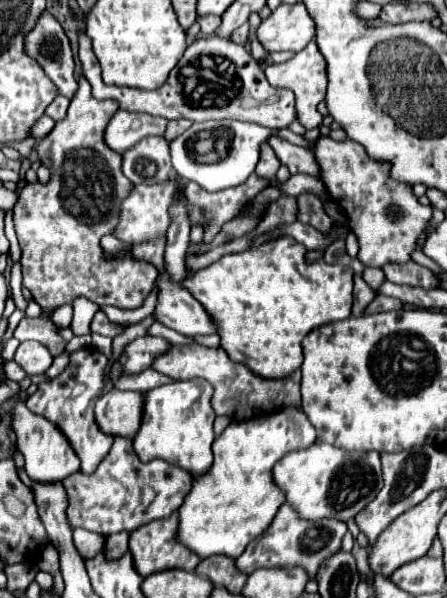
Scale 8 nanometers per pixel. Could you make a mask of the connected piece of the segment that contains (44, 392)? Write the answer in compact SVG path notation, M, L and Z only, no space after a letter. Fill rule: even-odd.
M93 346L81 348L71 354L69 366L53 380L47 380L39 384L37 392L27 398L27 408L39 416L45 416L47 420L55 422L61 432L69 438L73 450L81 458L81 470L83 472L93 472L97 464L103 460L103 456L109 452L113 438L109 434L103 434L99 426L95 426L95 402L101 398L103 386L105 386L105 376L103 368L107 364L107 358Z

